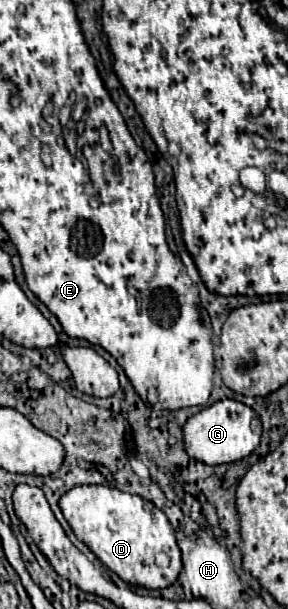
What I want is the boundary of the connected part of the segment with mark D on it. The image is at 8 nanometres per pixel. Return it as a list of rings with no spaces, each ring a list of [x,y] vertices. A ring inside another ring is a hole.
[[[76,486],[60,498],[60,508],[76,538],[82,540],[98,560],[108,570],[116,572],[126,584],[162,590],[176,582],[182,570],[180,550],[166,514],[154,504],[110,486]],[[160,552],[170,556],[170,566],[156,566],[154,558]]]

